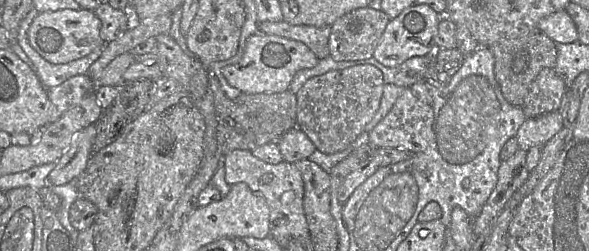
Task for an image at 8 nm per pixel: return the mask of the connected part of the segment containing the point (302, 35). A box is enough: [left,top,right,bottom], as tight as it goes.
[259,21,330,60]

